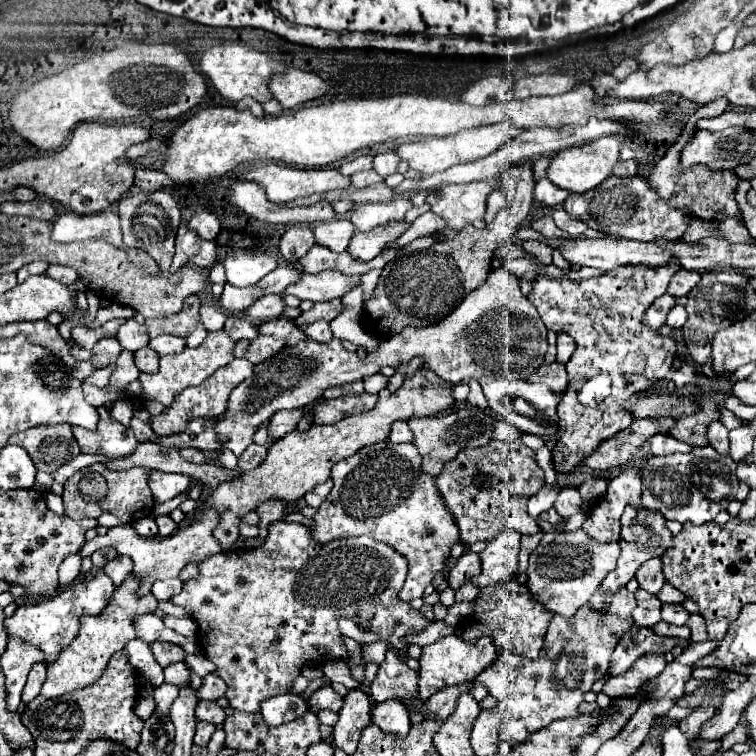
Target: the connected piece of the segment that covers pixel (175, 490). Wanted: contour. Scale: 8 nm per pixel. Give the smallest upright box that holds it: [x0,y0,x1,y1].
[151,472,193,502]

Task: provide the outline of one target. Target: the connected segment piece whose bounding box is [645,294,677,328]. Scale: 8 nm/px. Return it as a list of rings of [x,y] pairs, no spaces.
[[[665,294],[665,296],[657,298],[657,300],[653,302],[653,306],[645,312],[645,324],[649,324],[651,328],[661,328],[661,326],[665,324],[665,320],[667,320],[669,310],[671,310],[675,304],[677,304],[677,298],[675,298],[675,296]]]

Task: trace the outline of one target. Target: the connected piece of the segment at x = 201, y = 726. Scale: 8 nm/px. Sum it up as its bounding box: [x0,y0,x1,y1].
[195,722,215,746]

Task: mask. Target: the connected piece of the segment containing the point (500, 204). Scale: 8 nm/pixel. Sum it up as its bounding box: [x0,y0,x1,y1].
[485,190,507,222]

